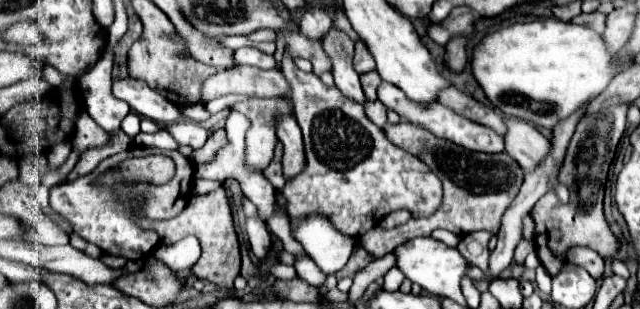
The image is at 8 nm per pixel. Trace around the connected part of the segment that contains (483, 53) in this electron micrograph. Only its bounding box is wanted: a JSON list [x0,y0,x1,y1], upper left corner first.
[471,16,615,128]

